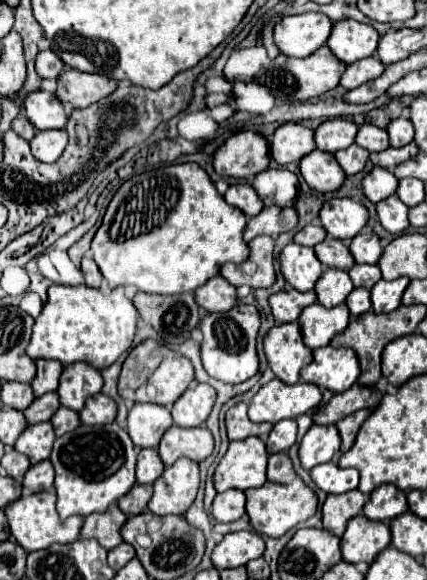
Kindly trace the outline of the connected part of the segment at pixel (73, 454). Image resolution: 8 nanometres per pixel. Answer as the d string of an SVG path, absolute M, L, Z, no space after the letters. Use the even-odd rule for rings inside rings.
M115 422L105 426L85 426L67 432L55 440L51 452L51 464L55 468L55 490L57 490L57 512L61 518L73 514L89 516L93 512L107 510L109 504L125 496L135 484L135 462L137 448L131 442L127 430Z

